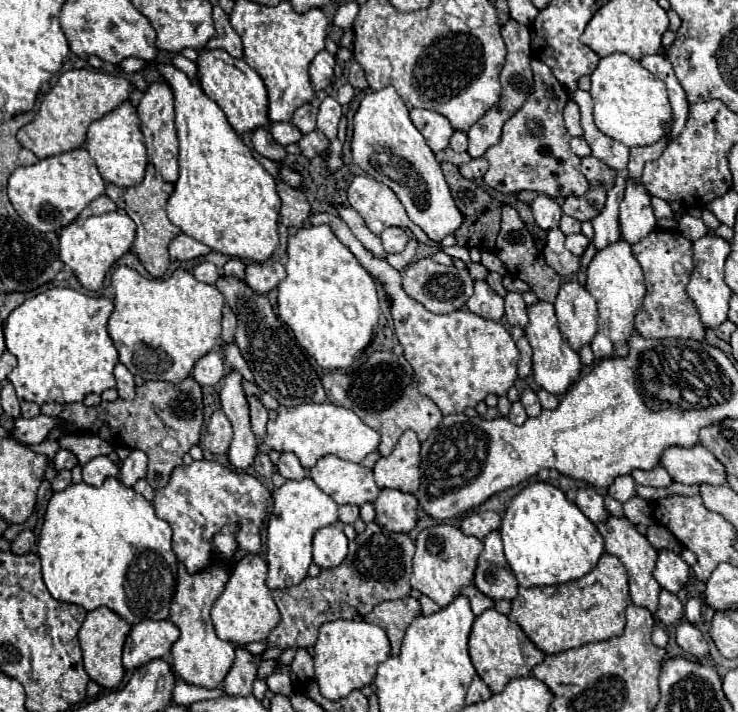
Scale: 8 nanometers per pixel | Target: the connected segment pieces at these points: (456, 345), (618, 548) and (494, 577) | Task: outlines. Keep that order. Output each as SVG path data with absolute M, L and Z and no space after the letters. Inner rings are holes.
M315 214L309 218L309 224L327 224L333 234L353 252L359 264L381 282L383 290L391 298L391 316L393 316L393 332L397 334L407 362L413 366L415 376L419 380L419 390L427 398L431 398L443 414L463 412L467 406L477 406L477 402L485 400L489 394L505 396L507 390L517 380L517 362L519 350L505 330L503 324L485 320L469 310L455 310L451 314L433 314L425 310L417 300L409 298L401 284L401 272L391 268L387 258L377 258L369 254L365 246L351 234L345 222L335 214Z
M609 516L607 522L597 524L597 530L605 538L605 552L611 554L611 556L617 556L627 570L633 604L641 606L641 608L647 608L651 614L655 614L659 592L661 592L661 586L653 578L653 570L655 570L655 564L657 564L657 550L647 542L647 538L625 516L621 516L621 518Z
M491 532L485 540L483 540L485 548L479 556L479 562L477 562L477 570L475 570L475 578L473 578L473 584L489 598L493 600L513 600L517 596L517 580L515 580L515 574L511 572L505 556L503 556L503 542L501 542L501 536L497 532Z

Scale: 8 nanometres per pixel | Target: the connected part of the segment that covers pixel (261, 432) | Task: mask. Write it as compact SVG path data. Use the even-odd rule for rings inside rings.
M249 396L249 406L251 406L251 428L253 434L263 440L267 436L265 432L265 424L267 424L267 410L263 408L263 404L259 402L257 396Z

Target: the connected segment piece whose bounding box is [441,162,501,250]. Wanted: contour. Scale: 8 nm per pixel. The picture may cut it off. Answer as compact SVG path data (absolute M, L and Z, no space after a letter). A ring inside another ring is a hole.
M441 164L443 174L447 178L447 184L451 188L451 196L457 204L457 208L463 214L463 224L453 232L457 246L463 248L477 248L477 250L493 250L495 248L495 238L499 234L499 222L501 222L501 202L491 198L483 188L479 188L475 182L463 178L459 174L459 168L455 164Z

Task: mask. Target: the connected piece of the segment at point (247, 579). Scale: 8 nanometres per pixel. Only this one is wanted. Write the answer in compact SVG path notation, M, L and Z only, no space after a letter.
M249 554L237 562L223 594L217 598L217 602L213 604L213 610L211 610L211 620L213 620L215 632L221 640L227 640L227 642L233 642L239 646L245 646L249 642L267 640L269 632L281 620L281 614L279 614L279 608L271 596L271 590L267 588L265 580L267 580L267 564L261 556Z

